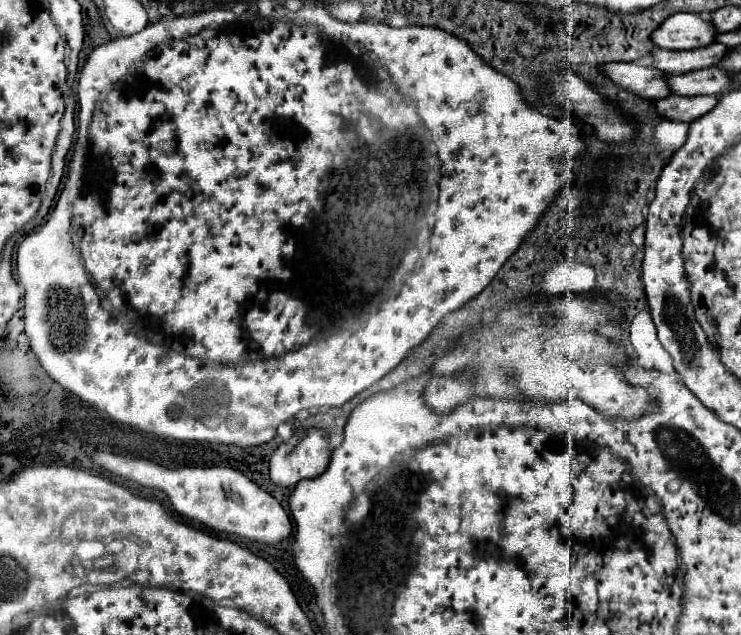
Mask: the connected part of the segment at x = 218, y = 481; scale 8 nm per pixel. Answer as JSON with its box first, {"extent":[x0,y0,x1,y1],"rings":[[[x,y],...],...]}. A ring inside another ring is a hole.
{"extent":[93,453,291,545],"rings":[[[95,453],[93,461],[99,463],[103,469],[111,471],[113,475],[131,479],[143,487],[165,491],[169,501],[181,515],[189,519],[197,519],[199,523],[215,531],[225,531],[267,545],[277,545],[291,535],[291,521],[285,509],[279,505],[279,501],[269,493],[265,493],[263,489],[259,489],[243,473],[231,467],[165,469],[147,459],[133,459],[133,457],[113,455],[113,453]]]}

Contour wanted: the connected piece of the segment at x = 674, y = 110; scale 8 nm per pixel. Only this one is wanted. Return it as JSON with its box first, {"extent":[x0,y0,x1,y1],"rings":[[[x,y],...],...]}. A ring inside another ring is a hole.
{"extent":[653,95,717,123],"rings":[[[669,95],[663,99],[653,101],[657,115],[669,121],[685,121],[691,123],[693,119],[709,113],[717,105],[717,97],[703,95],[703,97],[679,97]]]}

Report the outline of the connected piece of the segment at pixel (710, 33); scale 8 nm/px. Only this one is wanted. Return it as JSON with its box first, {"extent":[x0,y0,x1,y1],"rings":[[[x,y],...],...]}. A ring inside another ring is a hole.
{"extent":[651,13,715,51],"rings":[[[679,13],[665,19],[653,33],[651,41],[655,47],[669,49],[669,51],[689,51],[697,47],[707,47],[715,39],[715,29],[707,15],[691,15]]]}

